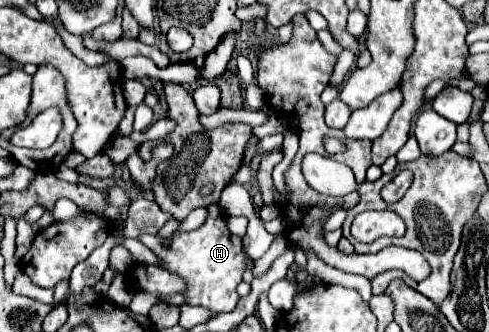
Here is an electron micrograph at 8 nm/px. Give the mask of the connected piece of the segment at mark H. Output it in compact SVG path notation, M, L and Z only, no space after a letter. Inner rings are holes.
M211 203L207 207L207 221L199 229L175 235L169 247L163 247L161 237L157 235L141 235L139 241L145 243L159 257L161 269L167 269L179 275L183 281L187 281L187 291L183 291L187 305L205 307L215 315L235 309L239 301L239 295L235 289L241 283L243 271L251 269L253 263L247 261L249 257L243 251L241 239L233 237L227 231L225 215L217 203Z

